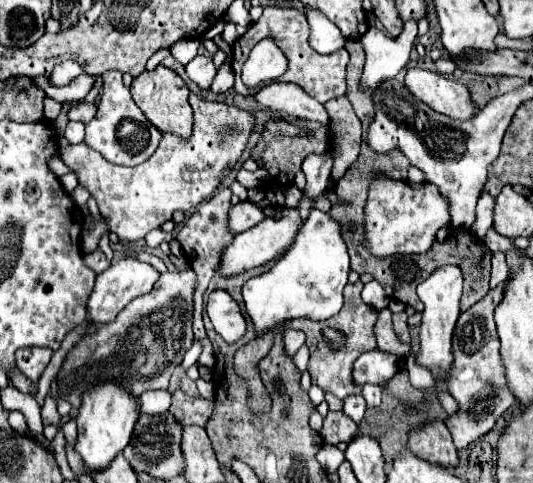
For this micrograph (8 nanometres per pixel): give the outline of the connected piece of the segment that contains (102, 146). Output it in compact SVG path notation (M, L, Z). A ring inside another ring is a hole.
M105 72L103 80L103 94L97 102L99 110L95 118L85 124L85 144L113 164L137 166L157 150L161 132L143 116L143 112L139 112L139 106L133 102L129 88L125 88L121 82L121 72Z

